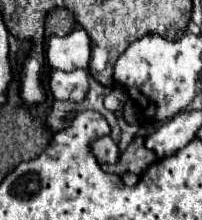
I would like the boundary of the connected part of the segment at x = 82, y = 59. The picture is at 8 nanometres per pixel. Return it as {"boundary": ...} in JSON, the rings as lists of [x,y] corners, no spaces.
{"boundary":[[[76,28],[66,36],[50,36],[46,44],[46,60],[56,70],[86,70],[90,62],[90,38],[84,28]]]}

